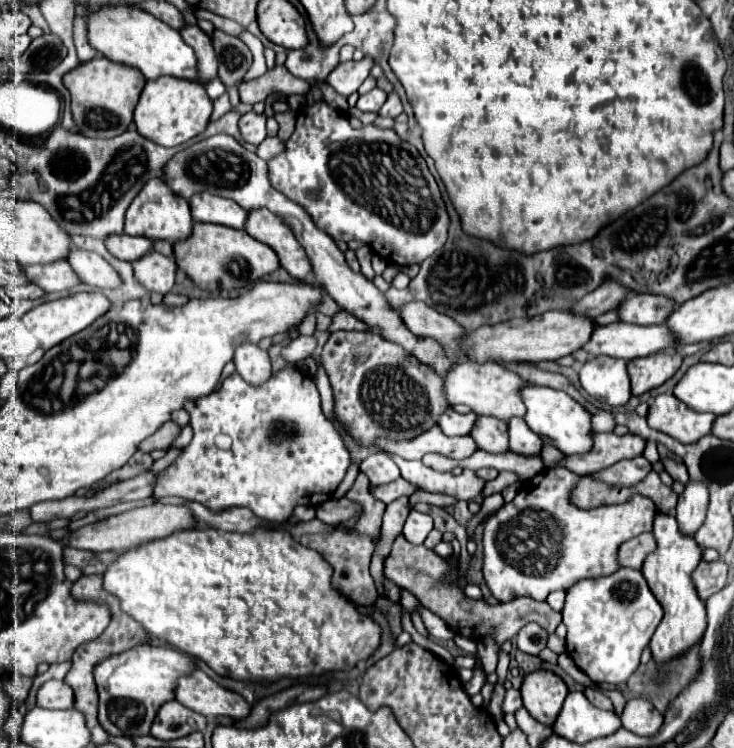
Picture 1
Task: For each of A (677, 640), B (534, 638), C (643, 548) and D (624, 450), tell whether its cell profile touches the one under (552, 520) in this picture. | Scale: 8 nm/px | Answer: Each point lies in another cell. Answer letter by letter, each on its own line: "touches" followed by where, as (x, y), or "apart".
A: touches (653, 521)
B: apart
C: touches (627, 540)
D: touches (569, 470)

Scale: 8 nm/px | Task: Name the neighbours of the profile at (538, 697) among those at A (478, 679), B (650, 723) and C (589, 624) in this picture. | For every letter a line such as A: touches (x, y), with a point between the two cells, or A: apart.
A: apart
B: apart
C: apart

